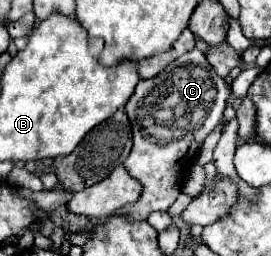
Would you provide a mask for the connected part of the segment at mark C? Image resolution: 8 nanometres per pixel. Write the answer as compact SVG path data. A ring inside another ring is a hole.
M200 49L188 51L154 79L136 85L132 97L124 105L134 135L134 145L124 167L136 181L140 181L142 193L136 203L120 207L114 215L126 217L128 221L144 221L152 211L166 211L176 201L182 193L184 175L194 163L200 145L222 121L228 95L228 83L216 75ZM182 113L196 117L196 127L162 127L162 121L176 119L176 115Z

